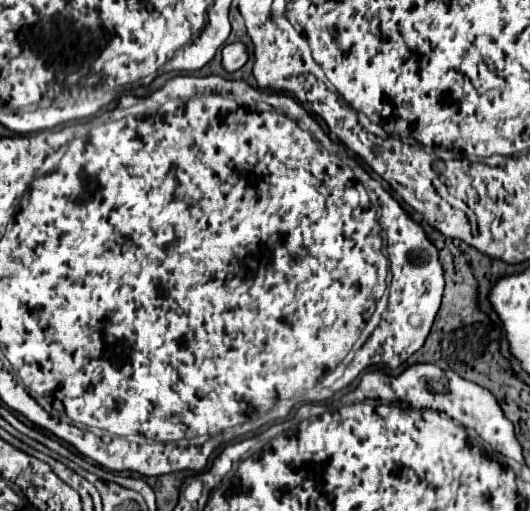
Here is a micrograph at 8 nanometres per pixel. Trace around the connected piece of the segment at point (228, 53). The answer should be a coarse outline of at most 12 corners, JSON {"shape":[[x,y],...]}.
{"shape":[[241,42],[223,48],[221,66],[227,72],[239,70],[247,62]]}

